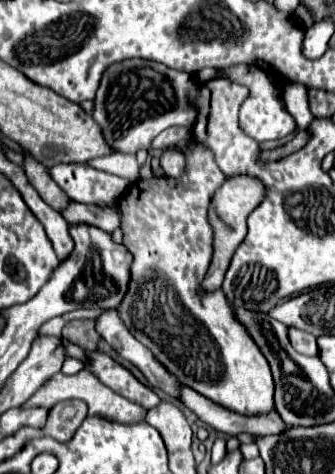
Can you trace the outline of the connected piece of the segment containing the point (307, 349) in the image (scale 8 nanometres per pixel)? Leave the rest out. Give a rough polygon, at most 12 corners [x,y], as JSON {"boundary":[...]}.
{"boundary":[[290,328],[296,352],[318,356],[316,336]]}

